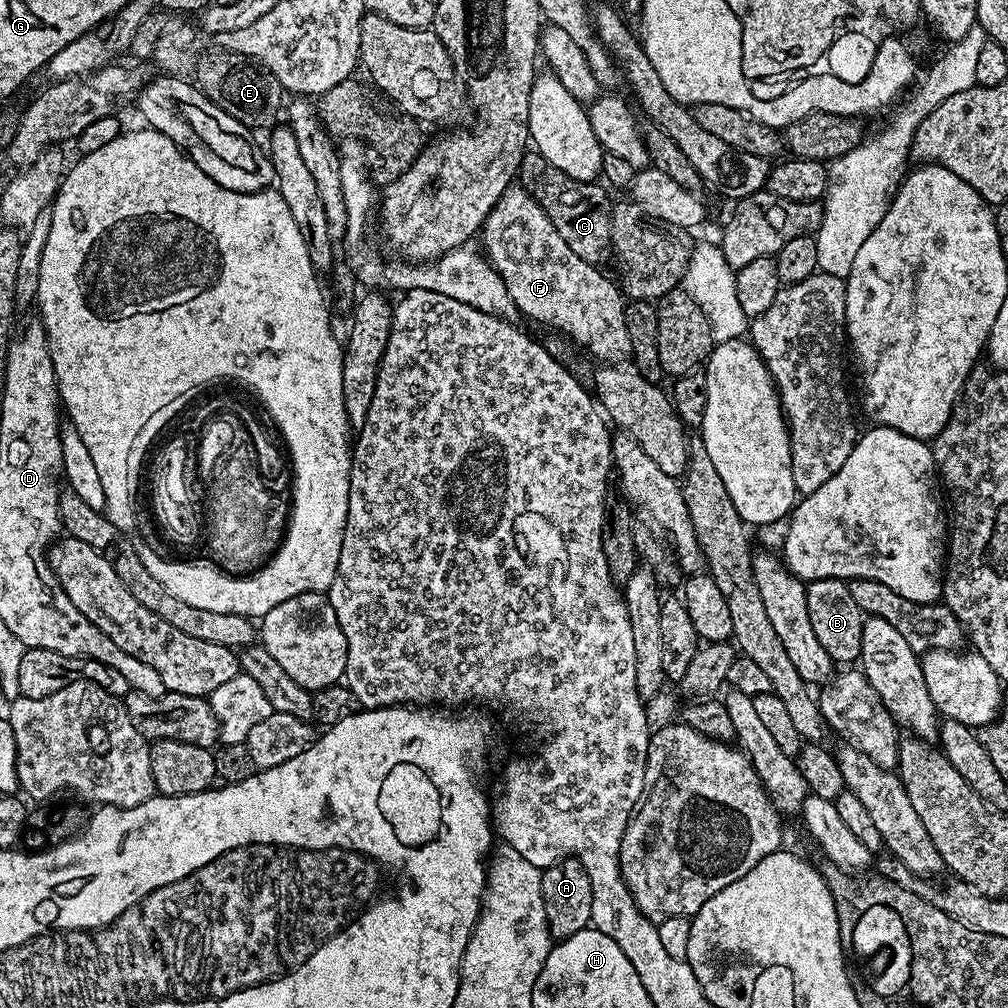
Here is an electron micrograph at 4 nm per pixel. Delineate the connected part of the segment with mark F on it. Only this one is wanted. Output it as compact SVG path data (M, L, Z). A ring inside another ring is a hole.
M513 186L505 190L502 198L494 206L494 210L490 210L490 214L484 219L483 236L485 248L483 251L496 273L502 278L502 282L506 282L506 290L516 304L517 313L521 317L529 316L540 324L549 324L550 327L565 332L560 334L567 337L569 341L572 339L574 343L581 344L590 355L597 356L597 361L618 364L631 357L624 313L626 297L621 285L617 281L615 284L610 277L603 276L597 265L578 258L578 254L574 254L574 250L566 246L562 234L554 230L542 206L538 206L538 202L530 198L526 189Z

